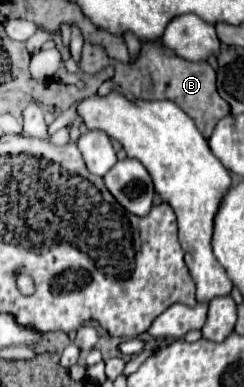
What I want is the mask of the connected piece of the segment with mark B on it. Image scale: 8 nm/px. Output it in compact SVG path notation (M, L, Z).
M84 42L82 48L82 56L80 56L80 70L86 74L94 74L98 70L102 70L104 66L114 66L114 78L104 82L100 86L100 94L108 94L108 90L114 90L114 86L118 86L120 90L124 90L124 94L128 94L128 98L144 98L144 100L172 100L176 106L180 106L198 126L198 130L202 132L204 138L208 138L208 134L214 130L216 122L224 116L228 116L228 106L224 106L224 100L216 94L216 72L212 70L212 66L204 60L200 62L190 62L184 60L172 52L164 52L166 48L160 46L160 42L142 42L140 54L134 62L118 62L108 58L106 50L100 44L92 44L92 42Z

